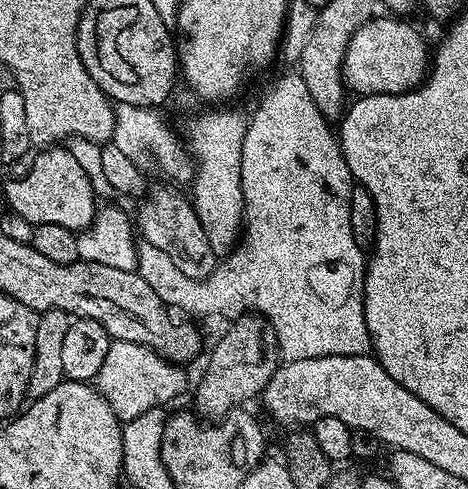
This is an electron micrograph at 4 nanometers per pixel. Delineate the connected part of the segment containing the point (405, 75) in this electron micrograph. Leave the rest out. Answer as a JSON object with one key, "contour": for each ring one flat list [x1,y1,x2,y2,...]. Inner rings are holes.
{"contour":[[373,17,357,33,345,49,343,82,356,96,400,95,413,91,426,80,429,74,429,47,419,36,419,31,403,17],[356,91,356,92,355,92]]}

